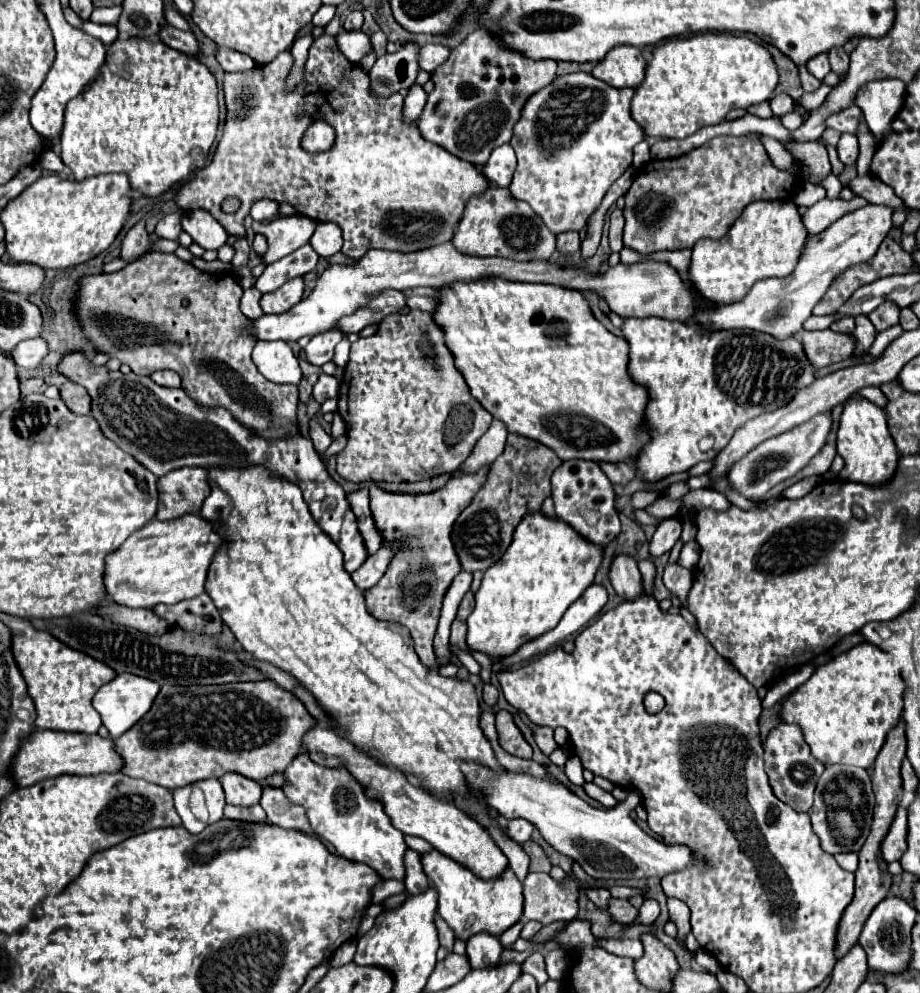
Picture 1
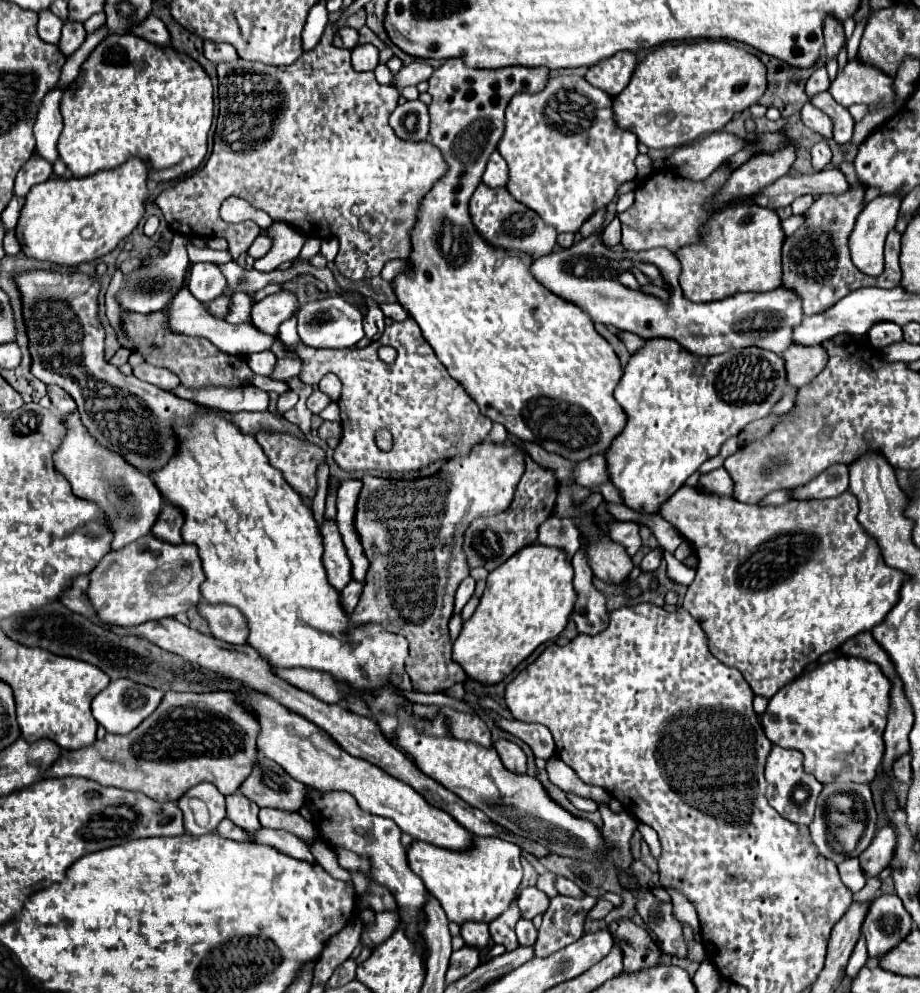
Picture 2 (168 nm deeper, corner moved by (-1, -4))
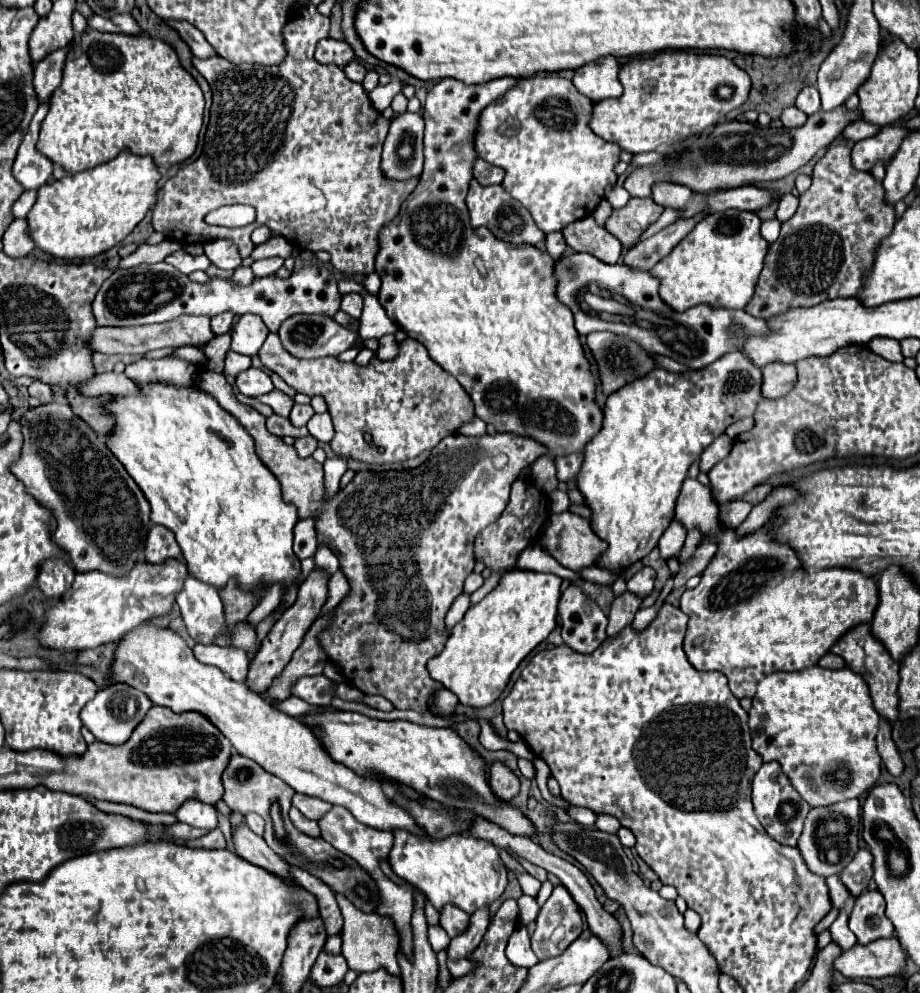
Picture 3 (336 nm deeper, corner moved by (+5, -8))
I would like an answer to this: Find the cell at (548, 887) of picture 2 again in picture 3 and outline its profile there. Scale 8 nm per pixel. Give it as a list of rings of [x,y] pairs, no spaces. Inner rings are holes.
[[[522,873],[522,875],[518,875],[518,881],[520,881],[520,887],[522,887],[524,895],[536,897],[536,893],[540,891],[540,883],[538,883],[536,879],[532,879],[532,875],[528,875],[528,873]]]

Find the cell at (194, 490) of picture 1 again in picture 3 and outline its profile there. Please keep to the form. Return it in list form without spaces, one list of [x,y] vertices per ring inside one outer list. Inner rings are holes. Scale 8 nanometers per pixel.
[[[154,525],[150,529],[144,553],[146,553],[146,561],[150,561],[150,563],[162,563],[170,557],[182,557],[182,551],[180,551],[172,531],[162,525]]]

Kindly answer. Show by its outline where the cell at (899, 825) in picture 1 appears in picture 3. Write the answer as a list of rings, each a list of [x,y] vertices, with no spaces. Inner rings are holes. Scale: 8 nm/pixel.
[[[860,849],[848,867],[842,871],[842,883],[852,895],[860,895],[872,879],[872,853],[870,849]]]

